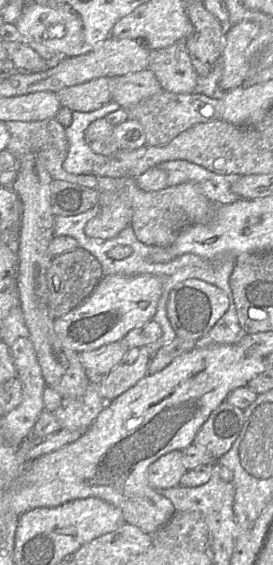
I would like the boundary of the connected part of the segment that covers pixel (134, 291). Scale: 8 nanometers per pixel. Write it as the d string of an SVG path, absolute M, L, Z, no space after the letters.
M104 275L79 306L54 319L54 331L68 349L82 353L119 341L136 327L151 320L162 293L162 280L154 275Z

